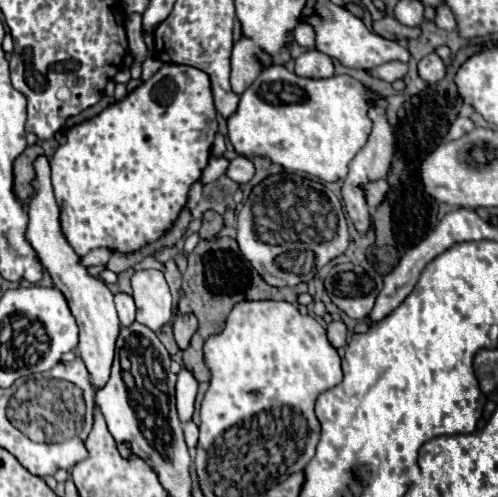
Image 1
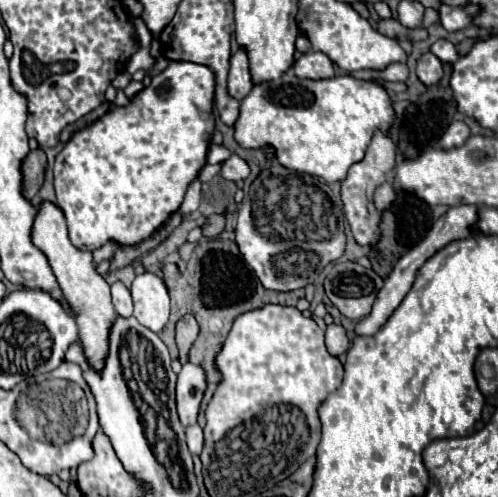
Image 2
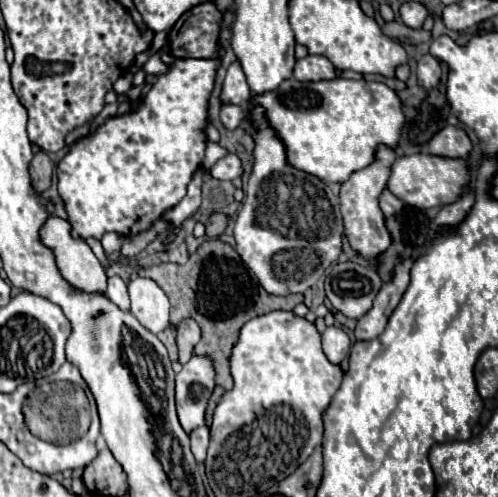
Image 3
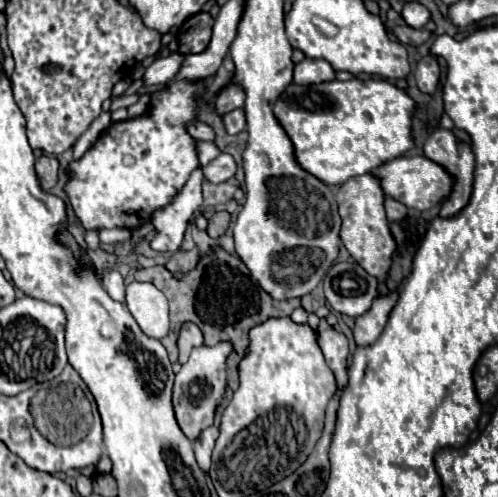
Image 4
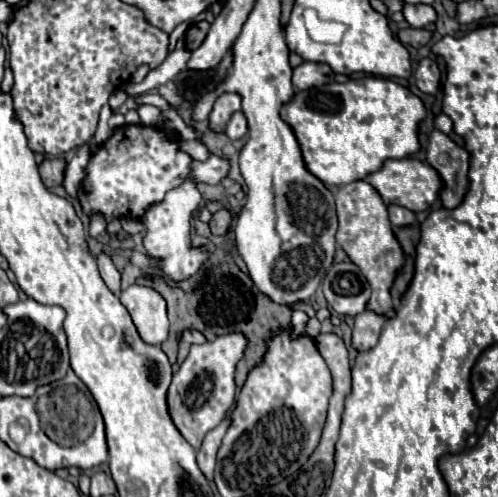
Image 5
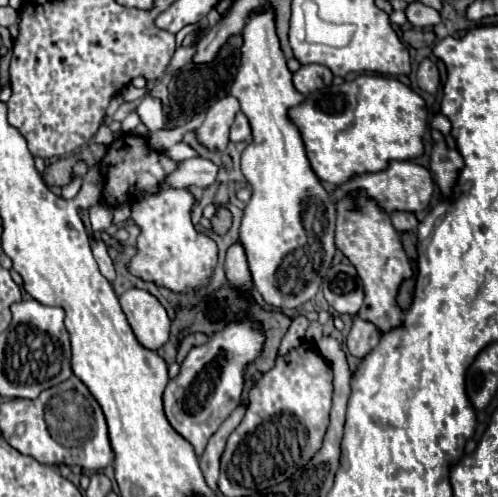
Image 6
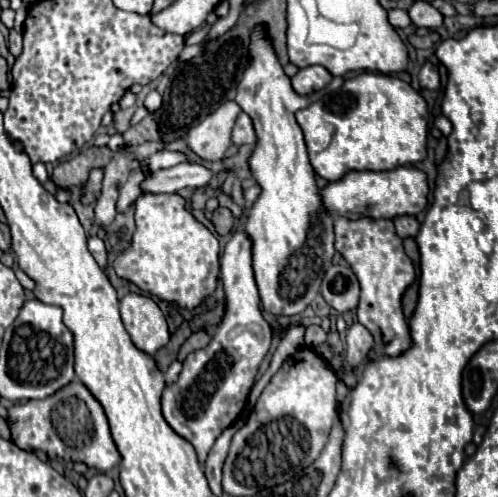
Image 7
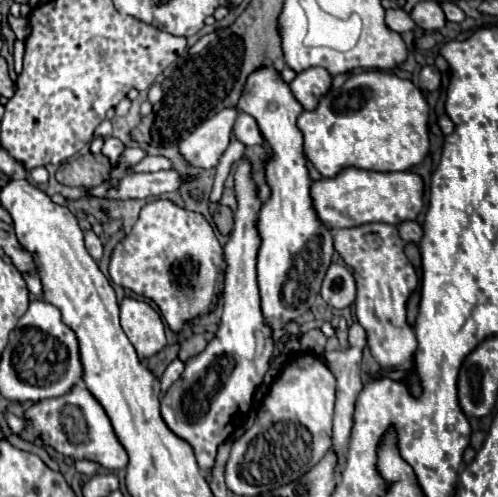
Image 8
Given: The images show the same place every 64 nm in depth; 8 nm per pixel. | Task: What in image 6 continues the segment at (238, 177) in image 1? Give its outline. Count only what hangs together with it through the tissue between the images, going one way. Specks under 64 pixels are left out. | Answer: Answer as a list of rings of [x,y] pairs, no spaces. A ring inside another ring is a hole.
[[[190,158],[180,164],[180,168],[168,176],[162,184],[164,188],[190,188],[190,186],[210,186],[216,182],[220,166],[206,158]]]

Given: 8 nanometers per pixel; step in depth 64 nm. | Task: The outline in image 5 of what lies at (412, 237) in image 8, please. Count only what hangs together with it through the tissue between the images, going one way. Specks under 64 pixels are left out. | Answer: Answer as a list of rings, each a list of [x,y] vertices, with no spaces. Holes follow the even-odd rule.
[[[390,204],[388,214],[390,214],[390,222],[394,226],[406,226],[406,224],[414,222],[414,212],[410,212],[408,208],[402,208],[398,204]]]

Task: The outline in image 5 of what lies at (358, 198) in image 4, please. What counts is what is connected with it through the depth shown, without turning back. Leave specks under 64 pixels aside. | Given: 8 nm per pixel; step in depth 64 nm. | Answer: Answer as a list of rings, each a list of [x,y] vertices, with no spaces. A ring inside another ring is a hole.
[[[354,180],[338,190],[336,210],[338,210],[336,242],[344,248],[350,260],[364,272],[366,280],[372,286],[372,298],[368,300],[368,308],[384,314],[386,318],[394,316],[390,286],[396,276],[396,270],[404,264],[404,254],[398,240],[392,234],[392,226],[382,196],[366,180]]]

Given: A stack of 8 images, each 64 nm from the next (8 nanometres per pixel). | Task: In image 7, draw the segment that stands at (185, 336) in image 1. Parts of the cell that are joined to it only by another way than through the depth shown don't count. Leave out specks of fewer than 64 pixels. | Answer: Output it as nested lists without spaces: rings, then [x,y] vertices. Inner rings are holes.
[[[196,332],[196,334],[192,334],[192,336],[182,344],[182,348],[180,348],[180,352],[178,352],[178,360],[182,362],[190,352],[194,352],[194,350],[198,350],[198,348],[204,348],[208,342],[210,342],[210,336],[208,336],[206,332]]]

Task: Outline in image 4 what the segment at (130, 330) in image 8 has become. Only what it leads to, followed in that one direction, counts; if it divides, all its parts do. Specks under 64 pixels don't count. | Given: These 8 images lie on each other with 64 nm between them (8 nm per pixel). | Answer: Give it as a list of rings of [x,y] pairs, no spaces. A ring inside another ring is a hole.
[[[138,282],[138,326],[152,338],[168,334],[168,300],[164,306],[164,294],[150,282]]]

